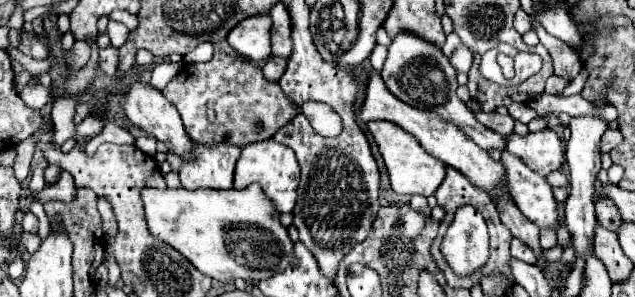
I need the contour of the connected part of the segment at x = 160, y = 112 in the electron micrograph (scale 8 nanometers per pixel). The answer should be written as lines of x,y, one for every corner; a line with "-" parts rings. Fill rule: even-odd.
136,82
132,84
132,88
128,90
128,94
124,96
124,102
122,102
122,108
126,112
126,116
130,118
132,124
140,126
144,132
148,132
150,136
154,136
156,140
164,142
168,152
180,156
182,160
192,160
192,152
194,152
194,140
188,136
184,124
182,124
182,118
178,114
178,110
162,96
160,90
156,88
150,88
150,84
142,84
142,82

